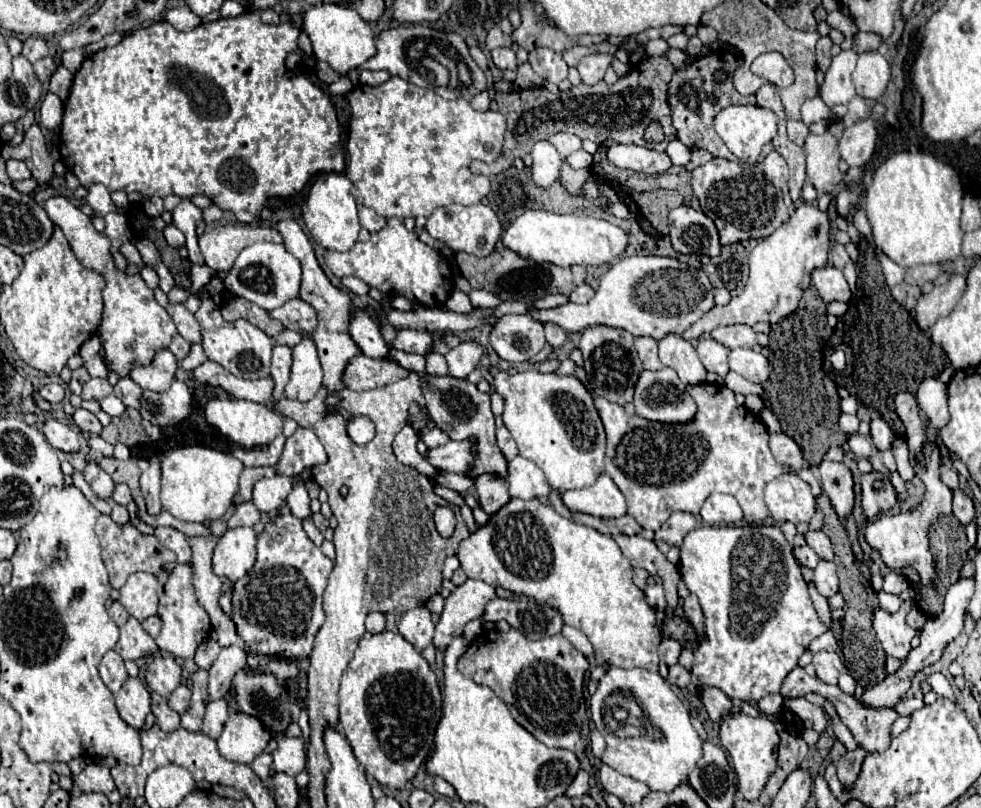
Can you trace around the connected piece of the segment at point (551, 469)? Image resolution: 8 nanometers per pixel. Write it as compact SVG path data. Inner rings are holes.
M493 368L491 374L497 392L505 400L503 422L517 442L519 454L541 466L551 488L569 490L595 484L597 476L603 472L605 430L593 394L583 382L575 376L561 376L557 372L543 374L539 370L511 376Z

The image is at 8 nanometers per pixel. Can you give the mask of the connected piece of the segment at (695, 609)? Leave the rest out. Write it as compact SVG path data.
M689 594L683 600L683 614L689 620L689 624L697 630L697 634L703 634L703 612L701 612L701 606L697 602L697 596Z

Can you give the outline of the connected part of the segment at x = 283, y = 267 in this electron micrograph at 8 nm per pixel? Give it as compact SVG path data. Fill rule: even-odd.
M255 242L251 246L247 246L245 250L241 250L233 268L225 276L223 284L233 296L247 298L247 300L255 302L257 306L261 306L263 310L273 310L273 308L283 306L287 300L299 296L301 266L299 266L299 260L293 258L285 250L283 244Z

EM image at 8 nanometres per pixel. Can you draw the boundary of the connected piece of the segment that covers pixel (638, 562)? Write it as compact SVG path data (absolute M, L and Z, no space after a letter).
M619 534L615 536L615 542L619 544L621 552L631 560L635 568L645 568L651 574L657 574L663 580L665 588L665 598L667 598L667 608L673 610L679 602L677 596L677 584L681 580L679 570L675 564L671 564L665 554L659 552L653 540L645 540L643 536L627 536Z

